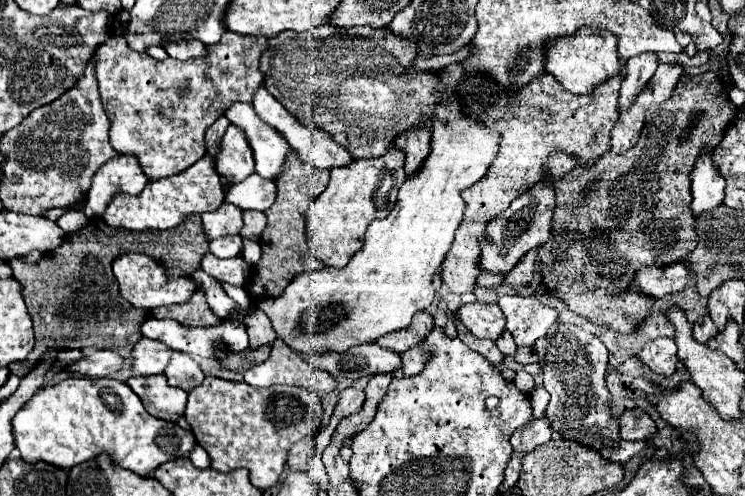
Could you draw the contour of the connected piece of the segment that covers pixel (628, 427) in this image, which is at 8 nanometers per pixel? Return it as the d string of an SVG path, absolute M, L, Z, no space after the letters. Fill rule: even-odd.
M640 408L626 410L620 416L620 438L622 440L650 440L656 434L654 420Z

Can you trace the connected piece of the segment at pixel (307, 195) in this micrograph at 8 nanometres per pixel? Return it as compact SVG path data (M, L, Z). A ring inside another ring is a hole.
M292 150L288 154L288 162L284 162L284 170L274 178L276 182L276 202L264 212L268 216L268 224L260 234L260 246L262 246L262 258L254 272L250 272L248 284L244 284L244 290L248 292L252 302L258 302L260 298L276 298L284 292L284 288L300 274L312 272L322 268L314 258L310 258L310 248L306 244L306 226L304 226L304 214L314 198L326 188L330 178L330 172L324 172L320 168L308 166ZM284 174L284 178L282 178Z

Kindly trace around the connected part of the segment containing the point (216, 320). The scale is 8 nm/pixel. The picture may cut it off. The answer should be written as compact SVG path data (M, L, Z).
M194 292L194 296L180 304L180 306L160 306L150 310L152 318L160 320L176 320L182 326L218 326L222 324L222 318L212 314L212 308L208 306L206 298L202 292Z

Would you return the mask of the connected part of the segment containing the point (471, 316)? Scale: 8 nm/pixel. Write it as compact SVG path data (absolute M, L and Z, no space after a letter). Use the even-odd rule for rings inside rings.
M484 302L464 304L458 308L458 316L462 324L480 340L482 338L498 340L500 334L504 334L506 330L504 314L496 304L484 304Z

